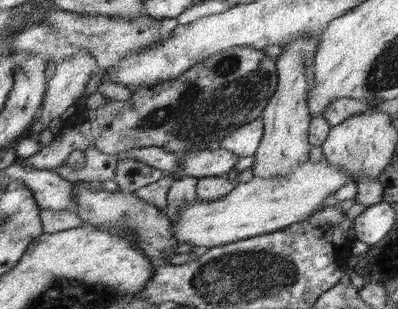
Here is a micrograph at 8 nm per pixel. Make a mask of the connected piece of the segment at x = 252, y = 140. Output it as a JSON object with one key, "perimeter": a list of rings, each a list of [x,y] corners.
{"perimeter":[[[257,118],[240,128],[231,131],[221,141],[222,148],[236,153],[236,156],[254,156],[258,144],[261,144],[262,136],[265,134],[264,121]]]}

